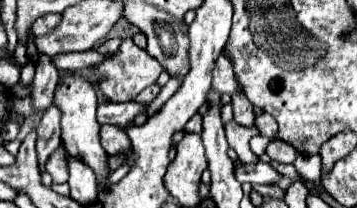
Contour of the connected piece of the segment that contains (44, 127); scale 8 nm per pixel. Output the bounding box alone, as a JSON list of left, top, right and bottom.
[36,105,60,171]

